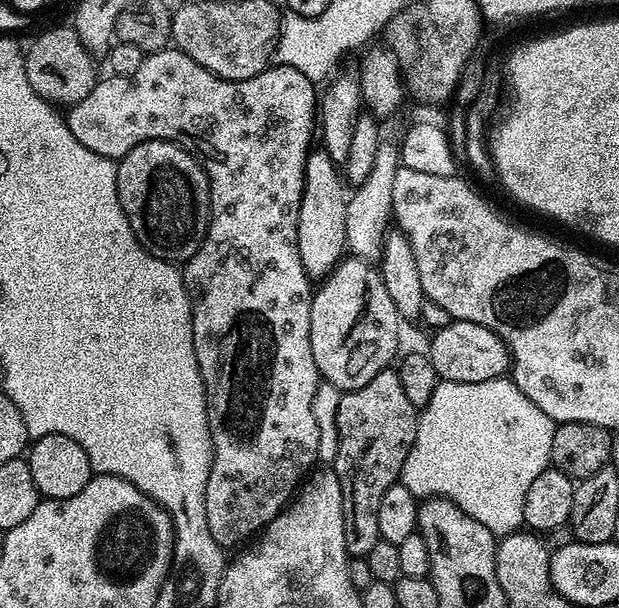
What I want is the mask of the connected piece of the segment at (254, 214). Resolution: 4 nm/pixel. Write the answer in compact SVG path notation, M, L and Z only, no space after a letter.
M174 46L163 48L160 52L147 53L142 66L138 66L138 70L134 70L130 77L111 74L105 77L105 80L104 77L97 79L94 90L90 90L90 94L86 94L82 102L71 105L66 112L70 134L74 134L74 138L78 138L82 146L86 146L86 150L94 150L94 154L102 154L107 160L116 162L139 143L147 140L169 140L197 157L208 175L212 203L208 213L208 233L205 234L200 249L183 265L182 271L188 297L192 300L194 354L198 358L198 366L204 379L204 393L208 399L208 425L212 435L212 473L206 482L206 522L210 526L210 534L214 534L214 542L218 542L225 550L231 550L235 544L243 545L249 538L255 537L273 518L285 511L298 485L309 475L308 467L318 460L320 435L318 422L312 411L314 390L318 390L322 381L318 366L314 366L314 350L310 350L310 306L314 284L304 273L302 258L298 254L298 214L304 193L304 171L308 153L313 147L312 131L315 133L318 128L317 85L310 78L306 78L306 74L298 74L298 70L285 64L269 66L262 74L254 74L254 78L227 80L198 66L194 58L182 54Z

